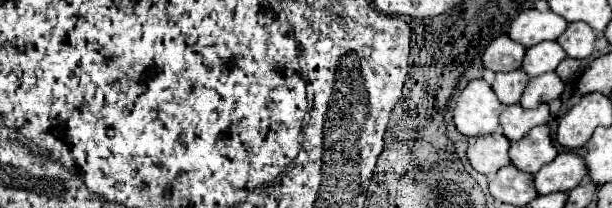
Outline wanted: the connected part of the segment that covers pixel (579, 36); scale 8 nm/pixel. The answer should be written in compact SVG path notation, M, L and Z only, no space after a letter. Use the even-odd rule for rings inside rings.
M571 22L557 42L571 58L589 58L595 50L595 32L585 22Z

